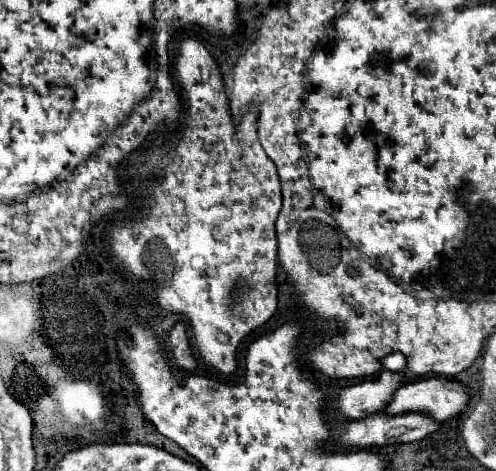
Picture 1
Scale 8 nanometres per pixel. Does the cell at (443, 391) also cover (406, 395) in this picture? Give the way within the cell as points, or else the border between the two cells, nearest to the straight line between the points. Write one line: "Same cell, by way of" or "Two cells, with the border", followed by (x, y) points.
Same cell, by way of (420, 397), (406, 396)

